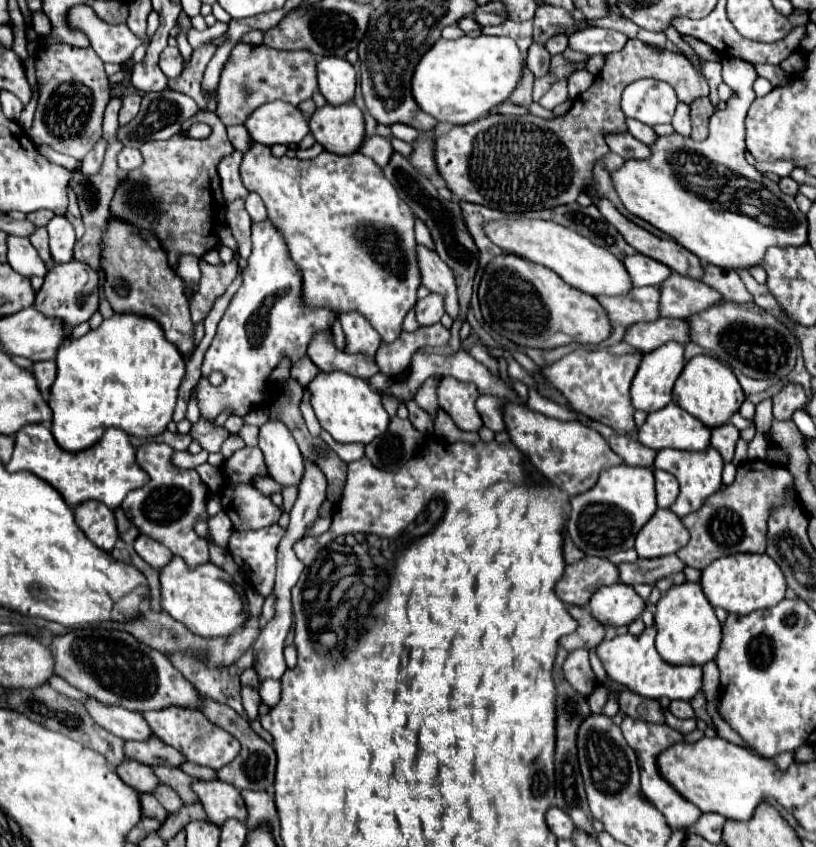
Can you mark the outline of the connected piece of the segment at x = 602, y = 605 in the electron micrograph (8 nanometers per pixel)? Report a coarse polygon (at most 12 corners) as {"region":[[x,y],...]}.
{"region":[[602,586],[588,608],[604,626],[628,626],[646,608],[634,588]]}

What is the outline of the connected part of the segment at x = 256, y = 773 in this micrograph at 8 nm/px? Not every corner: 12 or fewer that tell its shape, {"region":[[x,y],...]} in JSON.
{"region":[[204,702],[204,716],[242,744],[218,770],[238,790],[270,790],[276,752],[226,704]]}

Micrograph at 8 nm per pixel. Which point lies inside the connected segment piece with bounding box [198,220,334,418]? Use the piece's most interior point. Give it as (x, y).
(258, 328)

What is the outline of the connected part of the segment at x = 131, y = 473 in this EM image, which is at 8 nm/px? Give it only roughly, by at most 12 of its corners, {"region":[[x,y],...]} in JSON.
{"region":[[46,426],[16,432],[6,470],[28,470],[70,506],[112,510],[150,476],[118,428],[68,452]]}

